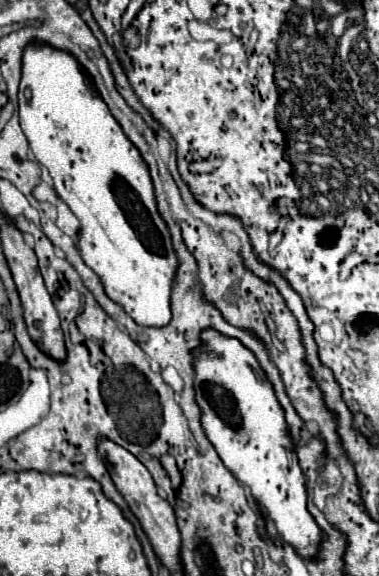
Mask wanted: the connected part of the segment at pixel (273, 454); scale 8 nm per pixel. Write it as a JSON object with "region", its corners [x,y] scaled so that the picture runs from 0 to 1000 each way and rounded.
{"region":[[[541,571],[530,589],[530,606],[541,606],[551,620],[525,613],[530,606],[515,609],[515,682],[536,710],[530,734],[546,762],[573,780],[594,811],[662,852],[683,887],[726,908],[731,936],[763,943],[799,970],[826,970],[847,943],[847,918],[805,880],[805,828],[773,786],[773,766],[747,710],[726,693],[720,668],[699,655],[673,616],[625,589],[588,585],[562,571]]]}

